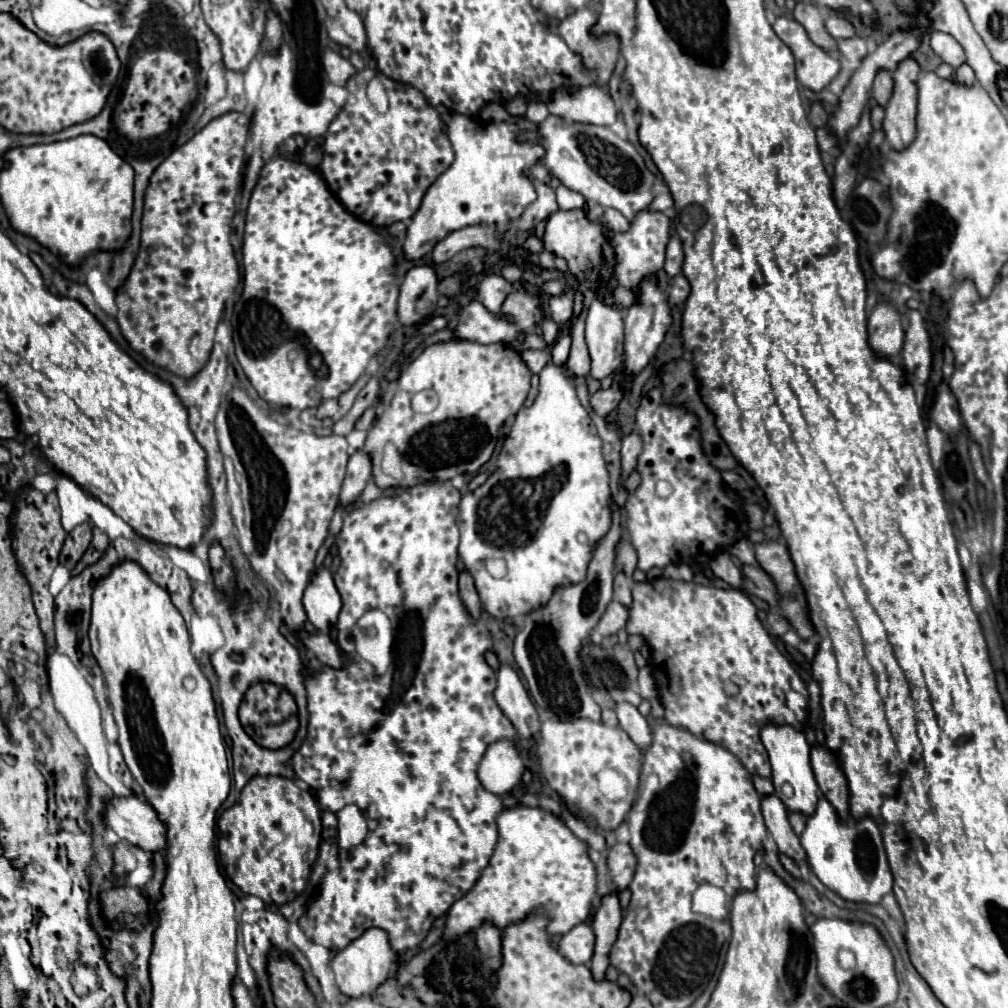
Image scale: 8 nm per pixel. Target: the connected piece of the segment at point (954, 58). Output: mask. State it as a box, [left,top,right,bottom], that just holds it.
[931,32,965,68]

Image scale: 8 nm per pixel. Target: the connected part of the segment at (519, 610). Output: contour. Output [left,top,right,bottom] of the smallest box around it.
[457,364,611,618]

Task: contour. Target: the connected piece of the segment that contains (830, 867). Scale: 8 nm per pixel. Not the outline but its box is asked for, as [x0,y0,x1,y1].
[801,798,893,904]

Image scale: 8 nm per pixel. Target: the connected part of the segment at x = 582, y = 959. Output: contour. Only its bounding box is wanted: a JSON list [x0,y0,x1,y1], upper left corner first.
[557,922,595,964]

